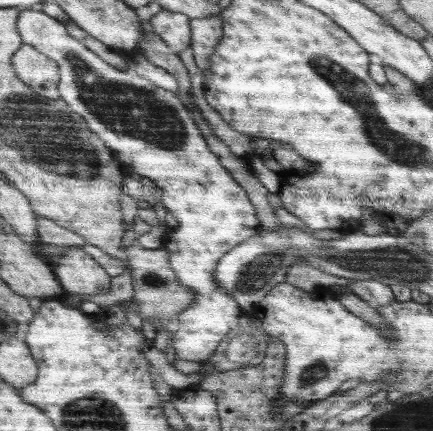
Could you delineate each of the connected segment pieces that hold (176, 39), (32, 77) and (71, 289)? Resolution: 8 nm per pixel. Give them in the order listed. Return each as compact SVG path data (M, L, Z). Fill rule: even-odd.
M164 9L155 15L147 15L151 29L178 55L190 44L190 19L184 13Z
M23 44L11 61L19 79L31 85L36 93L52 100L60 99L62 72L55 60L32 45Z
M68 247L52 269L63 290L69 294L100 294L110 288L111 277L78 247Z

